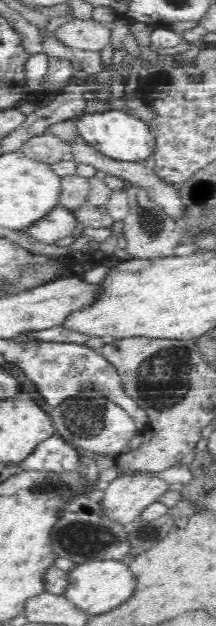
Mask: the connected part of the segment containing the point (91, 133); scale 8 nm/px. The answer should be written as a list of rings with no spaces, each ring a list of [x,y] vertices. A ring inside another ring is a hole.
[[[104,110],[104,112],[83,113],[79,116],[77,131],[95,150],[112,158],[126,161],[143,161],[152,156],[154,137],[151,136],[148,125],[136,116],[122,110]]]

